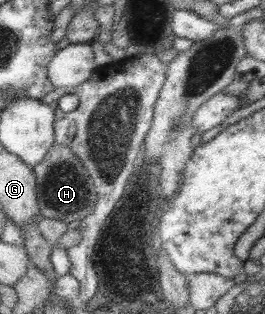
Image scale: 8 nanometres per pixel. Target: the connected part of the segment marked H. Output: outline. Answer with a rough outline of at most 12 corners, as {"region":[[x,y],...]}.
{"region":[[54,144],[31,168],[43,218],[75,229],[97,197],[81,161]]}

